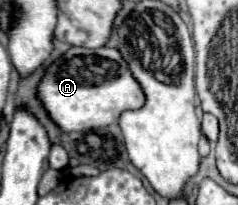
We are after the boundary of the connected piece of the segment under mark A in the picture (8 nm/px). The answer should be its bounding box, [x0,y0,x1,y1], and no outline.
[37,46,145,130]

